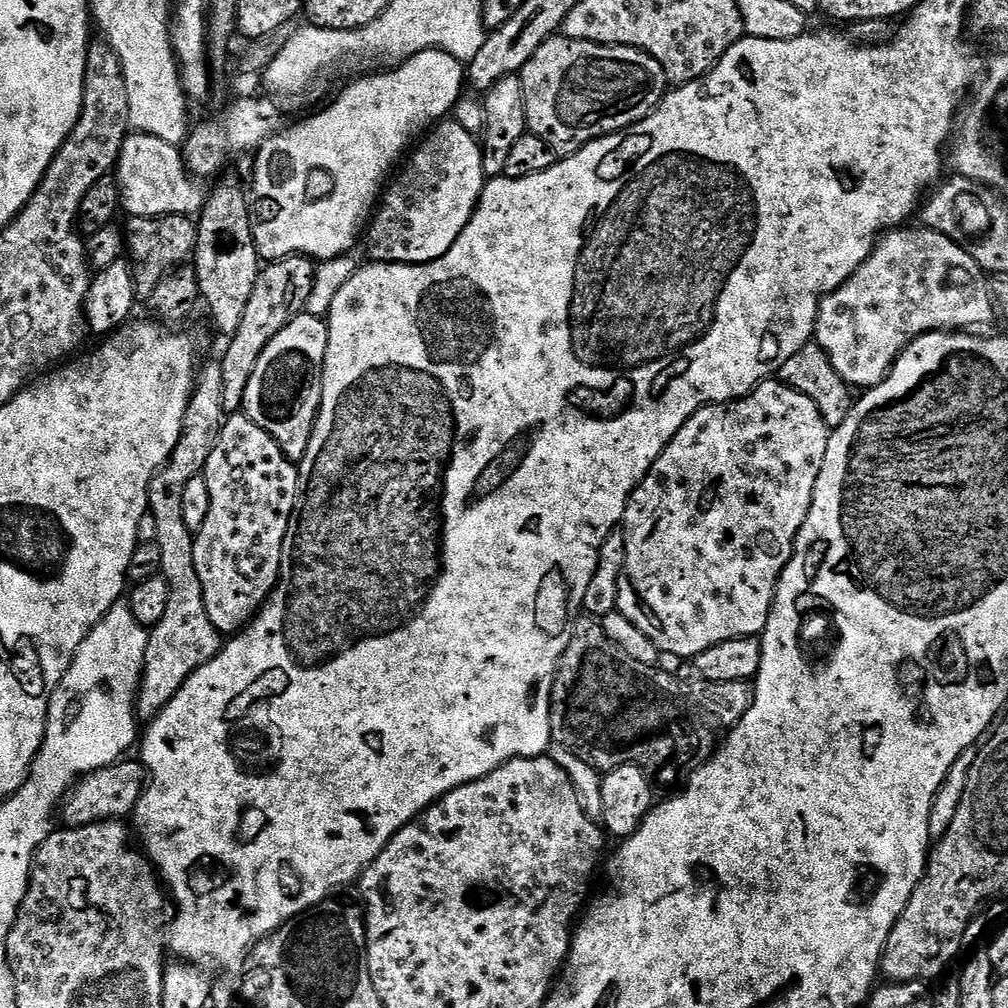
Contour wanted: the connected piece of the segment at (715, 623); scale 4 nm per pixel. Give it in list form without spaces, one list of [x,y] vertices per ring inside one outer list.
[[[769,378],[763,380],[761,384],[756,385],[752,391],[747,392],[739,400],[729,400],[726,404],[707,404],[704,408],[698,409],[682,426],[682,430],[678,430],[678,434],[674,434],[674,438],[668,443],[666,450],[662,450],[662,454],[658,454],[654,466],[650,466],[650,470],[642,478],[642,482],[636,485],[636,489],[633,490],[632,497],[628,499],[628,505],[624,511],[622,521],[622,531],[624,534],[624,573],[620,576],[620,581],[618,582],[618,602],[616,603],[616,607],[626,618],[630,618],[630,622],[634,622],[634,626],[638,626],[638,630],[642,630],[642,634],[646,634],[646,638],[650,638],[650,642],[654,642],[654,646],[659,648],[661,653],[668,655],[669,652],[672,656],[695,658],[698,654],[702,654],[706,650],[718,646],[718,642],[726,642],[734,638],[746,638],[747,636],[759,637],[760,633],[763,632],[768,621],[768,615],[772,609],[772,603],[776,600],[776,583],[780,580],[782,570],[786,567],[788,559],[792,556],[792,547],[796,544],[798,530],[802,530],[802,522],[806,522],[806,514],[810,514],[810,506],[814,498],[814,486],[816,485],[818,474],[822,470],[822,458],[826,458],[826,446],[828,445],[829,435],[830,430],[826,426],[822,414],[818,414],[818,408],[814,406],[814,402],[810,402],[810,398],[806,398],[804,394],[798,394],[798,390],[780,383],[779,379]]]

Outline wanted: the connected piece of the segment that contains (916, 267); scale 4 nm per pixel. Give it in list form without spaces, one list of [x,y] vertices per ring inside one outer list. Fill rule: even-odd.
[[[908,227],[883,233],[872,245],[866,262],[836,292],[824,297],[817,310],[815,343],[828,355],[830,366],[856,390],[867,390],[882,383],[906,345],[919,336],[928,332],[972,330],[975,324],[990,323],[992,312],[994,316],[994,301],[986,284],[984,288],[980,281],[981,273],[968,251],[932,228]]]

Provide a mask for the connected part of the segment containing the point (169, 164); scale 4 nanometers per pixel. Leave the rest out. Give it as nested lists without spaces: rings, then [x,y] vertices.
[[[133,131],[124,140],[114,169],[120,190],[120,207],[129,217],[186,216],[195,217],[204,209],[206,188],[184,168],[181,149],[150,134]]]

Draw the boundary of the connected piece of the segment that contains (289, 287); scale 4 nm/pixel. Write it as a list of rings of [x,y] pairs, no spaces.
[[[288,256],[261,267],[254,282],[254,291],[250,293],[250,302],[246,305],[246,314],[242,314],[238,330],[227,341],[228,349],[224,357],[218,360],[222,370],[222,406],[225,413],[236,414],[241,411],[246,382],[250,382],[250,374],[254,374],[254,366],[258,366],[262,350],[266,350],[274,334],[286,330],[286,326],[290,326],[290,322],[307,309],[315,277],[316,264],[307,256]]]

